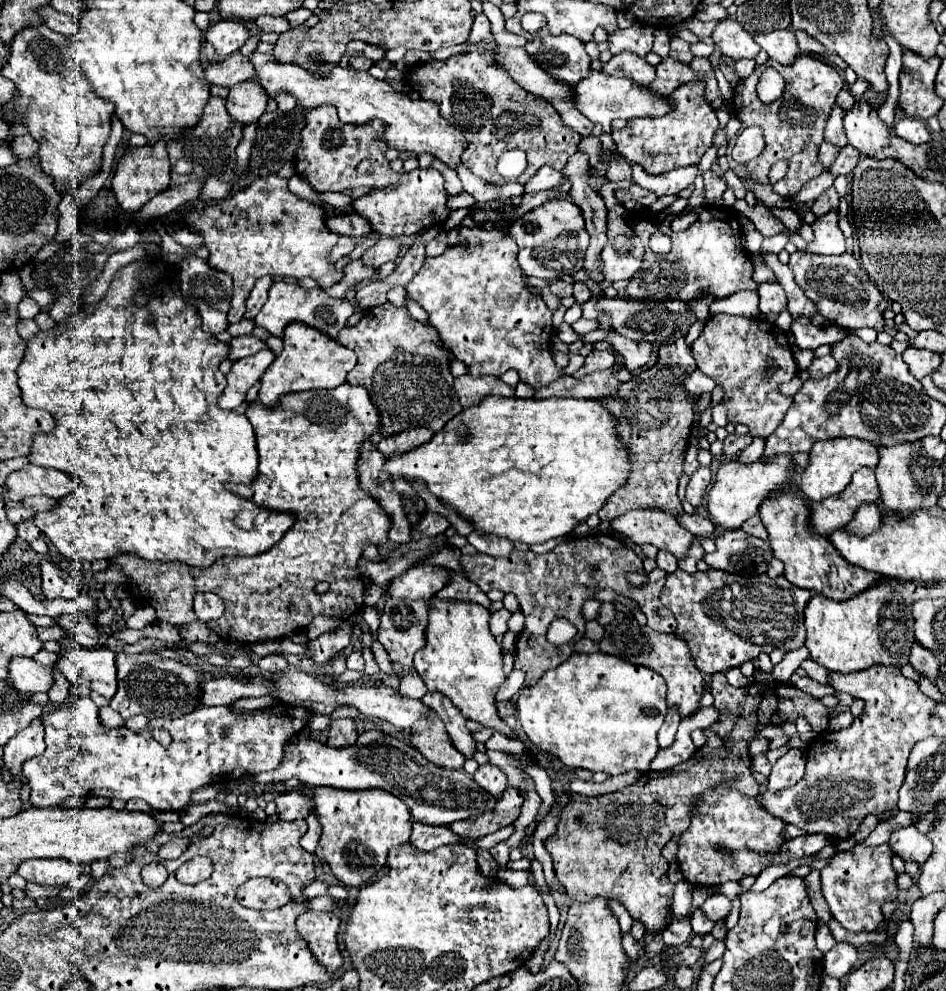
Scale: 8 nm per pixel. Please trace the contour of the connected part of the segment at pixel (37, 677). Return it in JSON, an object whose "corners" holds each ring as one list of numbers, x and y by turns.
{"corners":[[11,659,11,683,23,695,49,693,55,683,51,669,35,663,33,659]]}

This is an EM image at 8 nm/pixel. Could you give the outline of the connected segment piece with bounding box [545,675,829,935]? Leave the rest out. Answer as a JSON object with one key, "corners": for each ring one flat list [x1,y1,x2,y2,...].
{"corners":[[711,675,709,691,715,697,715,707,721,711,721,717,719,717,719,723,705,729,707,743,699,751,695,751,695,755,689,761,685,761,673,769,667,769,667,771,659,771,659,773,649,771,647,775,641,775,635,785,629,785,611,795,601,795,601,797,575,795,575,799,563,807,561,821,557,825,557,833,551,839,547,839,545,847,553,857,555,875,561,881,561,885,565,887,565,891,573,903,589,903,595,897,617,899,629,911,629,915,633,919,637,919,645,925,647,933,657,935,657,933,665,931,669,907,673,903,675,885,667,879,669,863,661,855,661,849,675,833,683,833,689,827,697,797,701,797,709,787,723,783,725,779,729,779,729,783,735,785,739,789,739,793,743,793,743,795,755,797,759,793,759,783,753,779,753,775,749,771,751,757,749,757,747,743,765,725,783,725,787,721,795,721,797,717,805,717,811,723,813,731,817,731,817,733,825,731,829,725,827,707,819,699,815,699,799,689,793,689,793,687,783,687,783,685,767,687,767,685,753,683,749,687,737,689,727,683,725,675]]}

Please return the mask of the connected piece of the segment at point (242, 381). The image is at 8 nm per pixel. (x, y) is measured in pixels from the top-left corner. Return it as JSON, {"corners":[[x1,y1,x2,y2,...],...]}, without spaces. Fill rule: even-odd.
{"corners":[[263,349,255,355,235,361,231,371,227,373,227,389,219,397,219,407,237,409,245,401,247,391,261,379,261,375,273,363,273,359,275,355,269,349]]}

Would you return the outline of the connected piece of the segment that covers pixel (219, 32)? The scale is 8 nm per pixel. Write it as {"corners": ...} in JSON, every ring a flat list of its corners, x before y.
{"corners":[[219,21,207,29,205,39,215,47,217,55,231,55,249,39,249,29,239,21]]}

